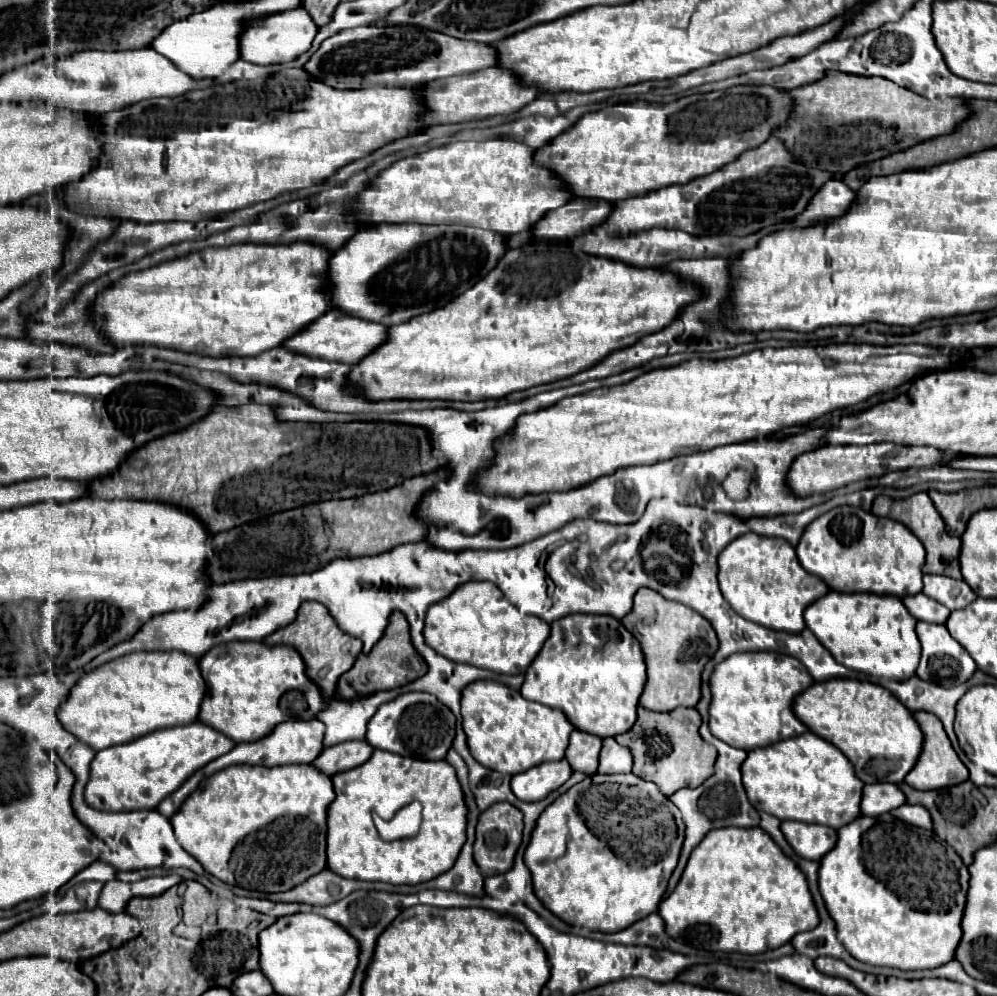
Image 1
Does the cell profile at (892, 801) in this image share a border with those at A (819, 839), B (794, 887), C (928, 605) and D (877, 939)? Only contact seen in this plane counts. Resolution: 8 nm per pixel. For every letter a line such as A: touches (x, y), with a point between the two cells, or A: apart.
A: apart
B: apart
C: apart
D: touches (876, 816)

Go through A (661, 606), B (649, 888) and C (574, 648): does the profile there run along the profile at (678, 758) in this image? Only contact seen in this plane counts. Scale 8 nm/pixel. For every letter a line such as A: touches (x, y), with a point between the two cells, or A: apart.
A: touches (665, 711)
B: touches (652, 782)
C: touches (632, 725)

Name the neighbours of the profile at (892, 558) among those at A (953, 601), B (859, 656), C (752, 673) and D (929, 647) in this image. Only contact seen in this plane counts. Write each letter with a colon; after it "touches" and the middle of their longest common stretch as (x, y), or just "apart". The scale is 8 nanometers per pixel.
A: touches (922, 582)
B: touches (867, 593)
C: apart
D: apart

